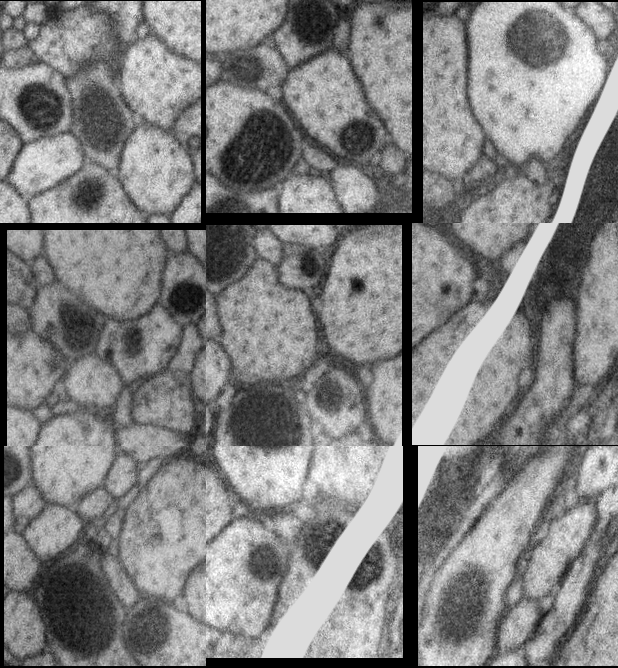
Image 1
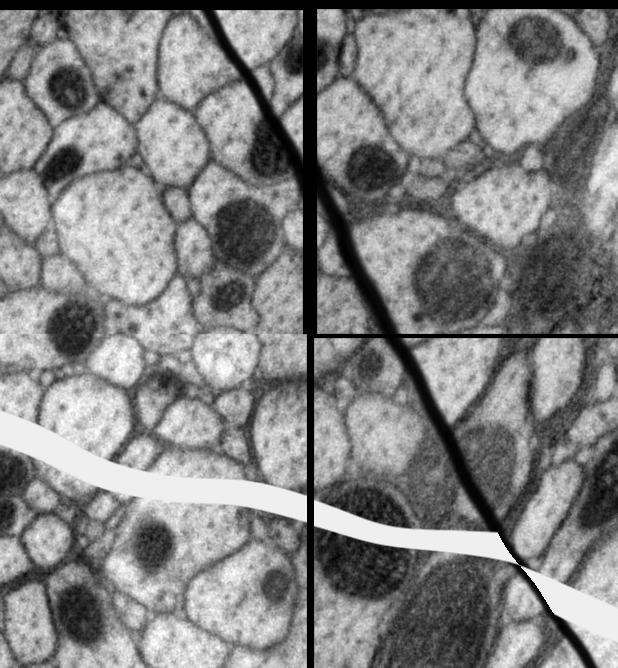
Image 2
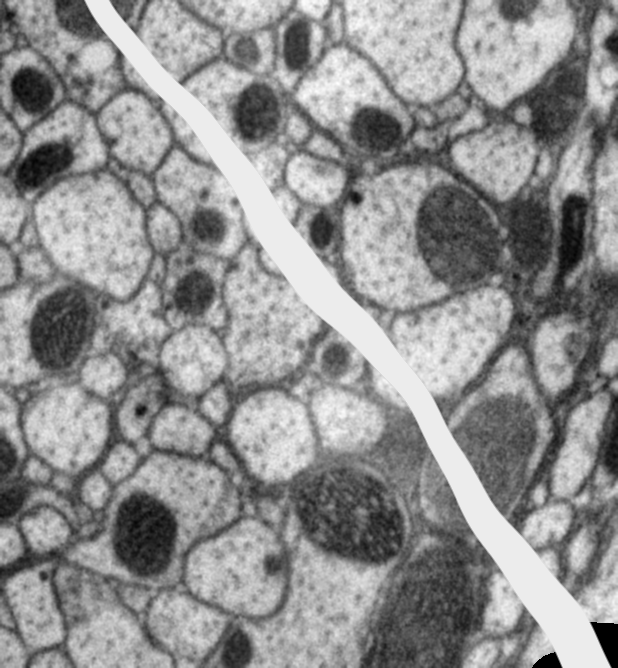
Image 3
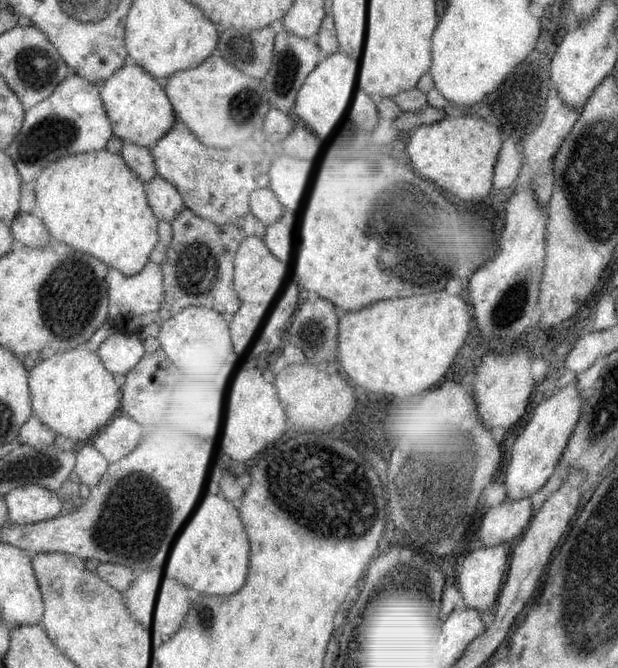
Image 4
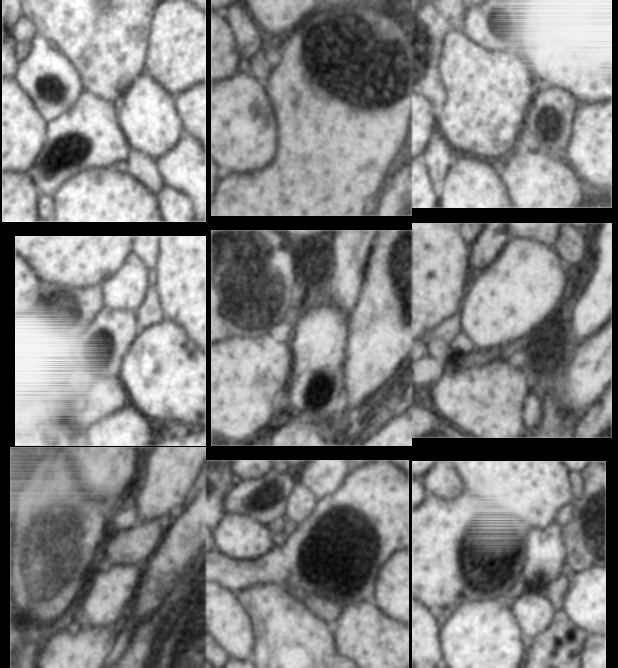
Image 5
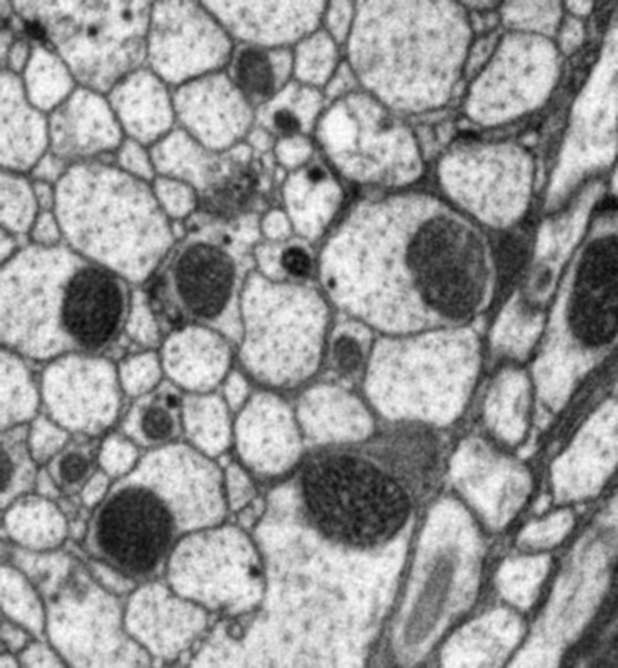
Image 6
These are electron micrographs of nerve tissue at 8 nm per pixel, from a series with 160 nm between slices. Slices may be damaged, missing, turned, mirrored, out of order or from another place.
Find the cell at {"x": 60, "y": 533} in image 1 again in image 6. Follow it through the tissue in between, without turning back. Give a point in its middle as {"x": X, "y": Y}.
{"x": 34, "y": 522}

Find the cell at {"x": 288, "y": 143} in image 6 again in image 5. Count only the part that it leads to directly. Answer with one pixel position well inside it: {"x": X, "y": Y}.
{"x": 109, "y": 395}

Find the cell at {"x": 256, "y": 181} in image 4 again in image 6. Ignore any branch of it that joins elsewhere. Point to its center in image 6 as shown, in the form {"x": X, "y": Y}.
{"x": 223, "y": 180}

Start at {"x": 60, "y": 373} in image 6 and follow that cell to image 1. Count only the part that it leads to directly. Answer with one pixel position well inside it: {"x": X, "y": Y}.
{"x": 75, "y": 449}

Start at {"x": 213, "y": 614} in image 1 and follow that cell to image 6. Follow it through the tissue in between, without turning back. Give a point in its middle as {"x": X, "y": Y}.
{"x": 221, "y": 568}

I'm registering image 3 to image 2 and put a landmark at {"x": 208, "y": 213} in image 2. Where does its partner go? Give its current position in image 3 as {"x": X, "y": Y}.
{"x": 179, "y": 212}

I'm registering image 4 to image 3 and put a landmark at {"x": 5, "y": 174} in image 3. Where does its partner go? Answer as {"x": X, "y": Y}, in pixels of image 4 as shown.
{"x": 5, "y": 154}

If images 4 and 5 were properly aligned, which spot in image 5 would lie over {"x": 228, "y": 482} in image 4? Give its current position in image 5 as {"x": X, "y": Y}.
{"x": 266, "y": 64}

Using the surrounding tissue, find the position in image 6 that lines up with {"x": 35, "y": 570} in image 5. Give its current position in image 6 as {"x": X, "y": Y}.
{"x": 438, "y": 569}

